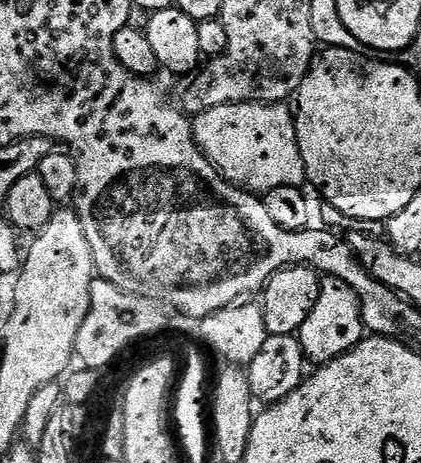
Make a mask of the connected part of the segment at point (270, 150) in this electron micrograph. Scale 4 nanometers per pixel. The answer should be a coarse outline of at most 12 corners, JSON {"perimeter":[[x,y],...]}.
{"perimeter":[[231,102],[192,119],[229,183],[304,187],[294,111]]}

